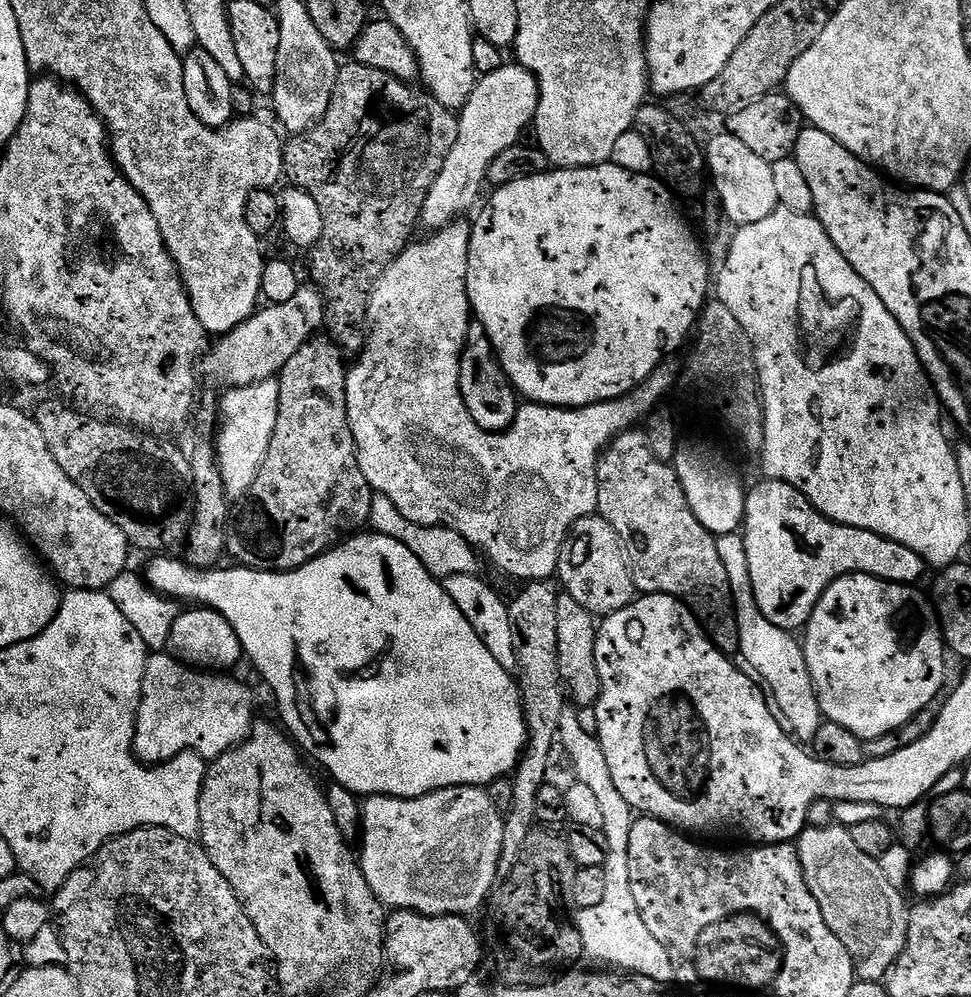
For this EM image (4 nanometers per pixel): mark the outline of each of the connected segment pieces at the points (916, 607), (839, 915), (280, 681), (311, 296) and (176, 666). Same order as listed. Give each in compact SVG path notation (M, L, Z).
M850 574L838 578L822 594L814 614L809 618L806 627L803 629L802 647L806 666L810 670L812 685L816 688L820 710L827 723L846 726L846 730L850 730L850 734L859 736L863 741L873 740L879 736L890 736L899 733L898 730L903 724L910 723L939 694L940 687L944 684L944 656L946 657L944 633L940 627L937 609L930 603L929 597L927 600L922 593L915 592L916 590L915 587L906 584L891 584L866 574Z
M805 827L798 837L796 852L800 855L806 886L814 894L826 926L846 946L857 977L883 981L908 941L910 904L884 873L885 865L862 854L848 828L838 827Z
M357 534L345 539L335 548L329 548L317 560L303 564L293 572L257 572L255 568L243 566L203 570L190 567L183 559L171 560L168 557L171 555L160 554L157 560L149 562L146 581L154 591L176 602L192 600L188 602L213 608L222 614L222 618L226 618L226 622L230 622L230 626L234 626L234 634L238 634L244 656L252 659L261 678L272 687L276 704L280 707L280 716L284 719L283 727L290 733L291 739L309 757L312 755L332 775L335 783L346 786L346 790L355 792L357 796L397 796L403 800L413 800L428 792L437 792L440 788L457 788L463 784L487 786L507 777L520 761L520 754L528 739L524 707L520 705L520 690L513 673L498 666L494 654L486 650L486 642L478 638L474 626L466 622L462 610L458 610L450 594L446 594L443 583L429 574L426 566L422 566L422 562L418 562L418 558L414 558L414 554L410 554L402 542L375 534L364 535Z
M302 284L294 297L289 302L282 302L278 304L265 305L262 309L259 309L255 315L247 320L246 323L240 324L232 332L227 332L219 340L221 340L216 346L215 344L209 349L209 352L201 359L198 366L201 375L204 375L213 380L214 383L222 385L222 388L241 388L242 386L253 385L254 382L260 382L264 380L271 380L279 375L279 372L285 368L286 363L290 362L291 358L294 358L295 354L298 354L298 350L306 344L310 339L313 339L320 331L325 327L327 323L327 304L324 301L324 296L321 294L320 289L313 284Z
M167 651L149 655L140 709L136 715L136 737L132 743L137 760L149 766L159 766L183 752L197 752L206 762L211 762L238 747L252 732L253 723L252 692L242 681L235 680L232 674L190 668L169 656Z

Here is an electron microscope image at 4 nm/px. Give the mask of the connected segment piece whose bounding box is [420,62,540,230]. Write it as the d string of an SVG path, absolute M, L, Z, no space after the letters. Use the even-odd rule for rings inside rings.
M505 63L504 67L477 79L476 89L458 112L458 142L454 142L454 150L450 150L450 158L446 158L422 206L420 224L423 227L442 229L477 207L476 199L486 188L490 162L494 162L502 150L518 144L522 129L535 121L539 102L540 88L535 74L527 72L519 63Z

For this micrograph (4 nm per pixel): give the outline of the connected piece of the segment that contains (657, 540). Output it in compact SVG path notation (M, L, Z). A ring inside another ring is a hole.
M629 430L604 449L596 477L598 514L622 538L637 593L660 592L683 600L713 644L725 656L735 657L740 650L736 603L732 601L726 566L718 555L717 537L694 518L675 467L654 458L643 431Z

